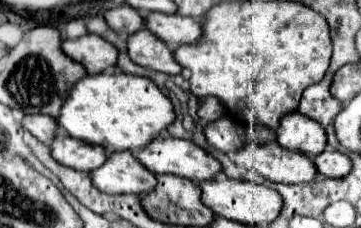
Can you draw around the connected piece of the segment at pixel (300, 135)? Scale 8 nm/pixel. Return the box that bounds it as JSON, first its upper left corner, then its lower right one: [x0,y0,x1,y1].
[276,111,326,159]

